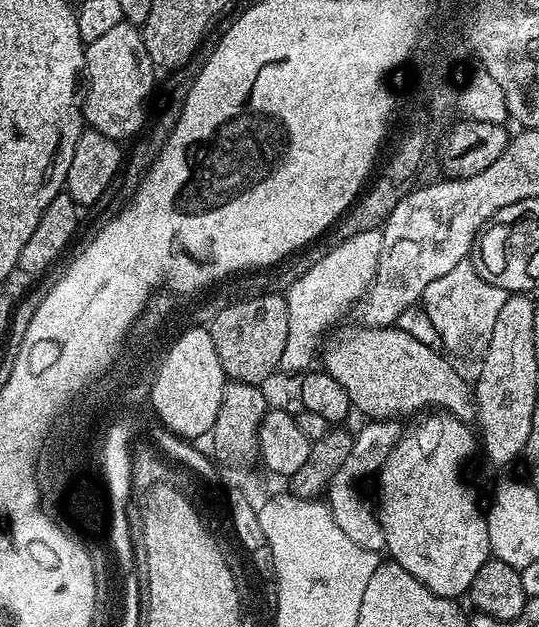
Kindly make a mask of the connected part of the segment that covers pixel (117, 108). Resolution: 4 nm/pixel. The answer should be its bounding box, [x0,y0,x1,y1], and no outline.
[82,21,154,139]

